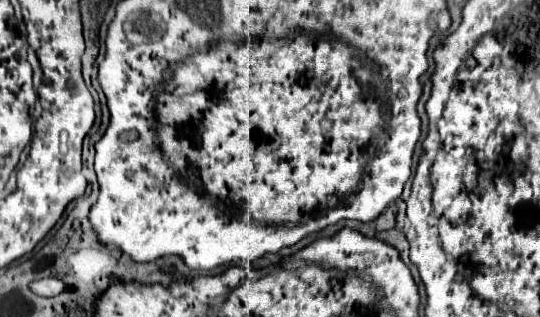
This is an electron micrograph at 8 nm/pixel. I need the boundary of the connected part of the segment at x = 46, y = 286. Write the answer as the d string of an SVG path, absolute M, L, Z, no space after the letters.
M41 279L41 281L33 281L31 283L31 289L37 293L37 295L43 295L43 297L53 297L53 295L59 295L61 291L65 291L65 283L59 281L59 279Z

